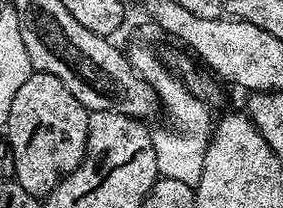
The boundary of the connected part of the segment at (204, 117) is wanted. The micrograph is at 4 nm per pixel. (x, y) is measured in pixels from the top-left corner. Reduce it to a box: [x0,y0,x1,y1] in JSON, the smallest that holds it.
[127,43,212,187]

